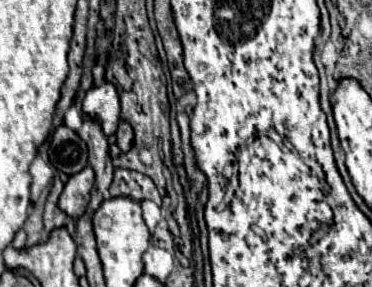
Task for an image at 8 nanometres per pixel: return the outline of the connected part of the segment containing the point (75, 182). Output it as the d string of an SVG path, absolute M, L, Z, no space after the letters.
M85 166L81 172L73 174L67 184L65 190L59 198L59 208L63 212L67 212L73 218L79 218L87 204L89 204L89 196L91 196L91 188L93 188L93 180L95 180L95 172L91 166Z

